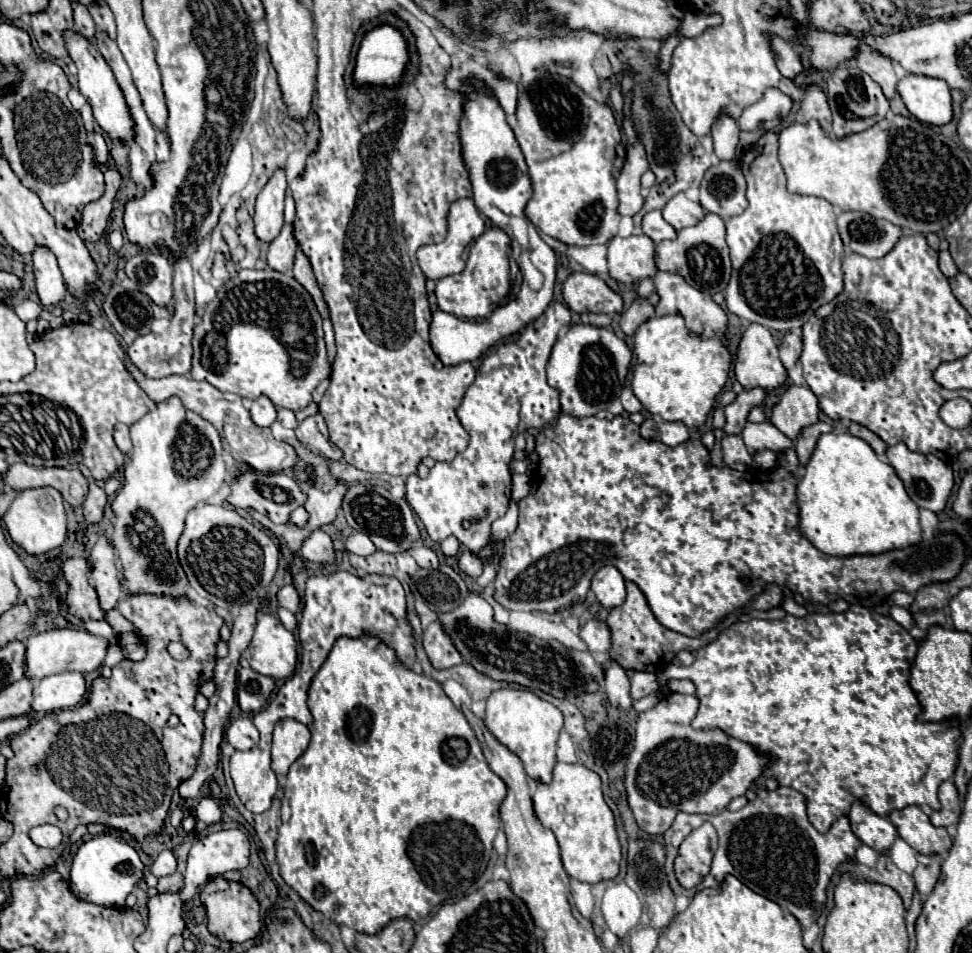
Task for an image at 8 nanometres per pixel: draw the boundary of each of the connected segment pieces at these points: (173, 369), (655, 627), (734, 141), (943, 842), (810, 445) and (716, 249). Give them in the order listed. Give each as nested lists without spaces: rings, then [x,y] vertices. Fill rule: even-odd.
[[[180,257],[174,263],[174,315],[170,319],[168,329],[162,335],[156,333],[148,333],[140,335],[138,339],[132,341],[132,345],[128,347],[128,355],[130,359],[136,363],[136,367],[140,367],[140,371],[144,371],[144,375],[148,377],[164,377],[164,375],[188,375],[192,363],[192,329],[194,329],[194,271],[192,265],[186,257]]]
[[[626,581],[626,589],[628,589],[626,601],[620,607],[614,607],[608,615],[608,627],[612,631],[610,655],[616,655],[616,659],[620,659],[620,665],[624,669],[658,673],[658,671],[664,671],[666,665],[672,663],[672,659],[676,657],[678,651],[682,651],[682,649],[698,651],[698,649],[706,647],[708,643],[712,643],[716,639],[716,629],[708,631],[700,639],[688,639],[686,635],[680,635],[680,633],[674,633],[674,631],[666,629],[664,625],[660,625],[656,621],[656,617],[650,611],[650,607],[646,603],[646,597],[640,591],[640,587],[632,581]]]
[[[720,113],[712,125],[712,139],[714,139],[714,151],[718,159],[734,159],[736,155],[736,145],[738,145],[738,123],[734,117]]]
[[[916,805],[892,811],[890,821],[896,827],[898,835],[922,855],[942,855],[952,847],[952,839],[946,829],[934,827],[928,815]]]
[[[818,421],[818,423],[810,425],[810,427],[804,427],[800,431],[800,435],[796,439],[796,457],[798,457],[800,467],[804,467],[808,463],[808,459],[812,457],[812,451],[816,447],[818,437],[822,433],[830,433],[830,431],[832,431],[832,427],[828,423],[822,423],[822,421]]]
[[[708,213],[698,225],[680,229],[678,237],[674,241],[662,241],[656,245],[656,251],[654,251],[656,269],[678,273],[692,287],[696,287],[698,291],[704,291],[708,295],[714,295],[718,291],[726,291],[732,265],[730,265],[728,245],[726,245],[724,237],[726,237],[724,219],[714,215],[714,213]]]

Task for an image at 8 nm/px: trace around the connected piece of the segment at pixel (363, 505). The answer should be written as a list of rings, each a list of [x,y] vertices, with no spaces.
[[[352,485],[346,491],[342,511],[344,511],[348,525],[354,531],[366,533],[380,551],[400,553],[400,551],[410,549],[412,543],[420,541],[420,533],[416,527],[412,507],[408,505],[406,499],[394,499],[388,489],[374,487],[374,485]]]

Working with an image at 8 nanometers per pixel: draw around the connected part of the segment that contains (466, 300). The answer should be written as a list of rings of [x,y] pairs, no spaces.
[[[488,227],[470,247],[466,269],[460,275],[442,277],[436,283],[438,307],[456,317],[488,317],[510,295],[510,239],[500,227]]]

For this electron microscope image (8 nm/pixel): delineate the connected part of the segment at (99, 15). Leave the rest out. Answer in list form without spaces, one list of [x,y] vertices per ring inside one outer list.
[[[106,5],[100,7],[90,7],[90,15],[96,23],[96,27],[104,33],[108,33],[110,39],[116,39],[116,23],[114,23],[114,15]]]

